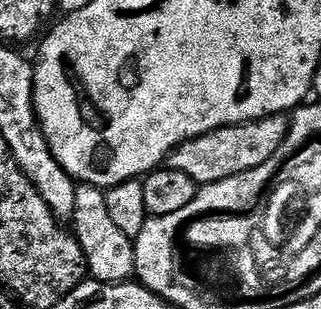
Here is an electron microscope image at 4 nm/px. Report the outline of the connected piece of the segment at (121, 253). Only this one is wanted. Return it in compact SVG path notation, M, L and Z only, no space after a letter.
M77 186L76 208L70 220L78 245L84 254L86 271L100 283L126 283L136 274L134 240L115 227L106 210L104 191L98 187Z

